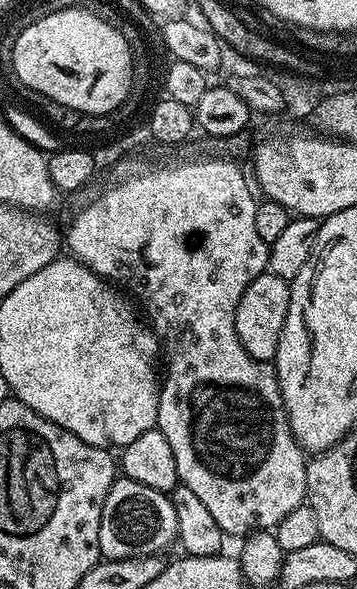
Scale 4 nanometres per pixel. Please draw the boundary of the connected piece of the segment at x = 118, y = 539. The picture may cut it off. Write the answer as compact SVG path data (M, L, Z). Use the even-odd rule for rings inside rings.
M115 479L108 490L108 498L104 498L104 510L100 518L100 550L107 560L127 560L137 556L156 556L165 553L165 548L178 539L176 526L176 510L172 506L169 495L152 490L152 486L144 486L135 480Z

